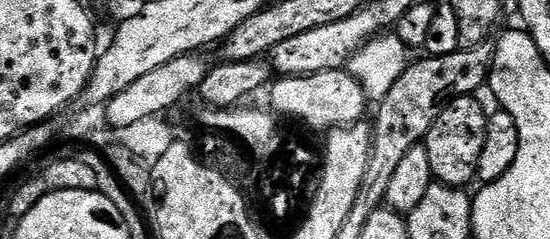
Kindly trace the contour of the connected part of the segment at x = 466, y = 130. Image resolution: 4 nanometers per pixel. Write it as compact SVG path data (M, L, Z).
M458 95L445 106L439 117L434 121L430 133L425 137L423 147L426 153L430 153L430 169L433 180L437 183L445 183L451 187L467 188L468 182L476 179L478 169L478 157L482 157L482 145L486 145L486 125L489 112L471 95Z

